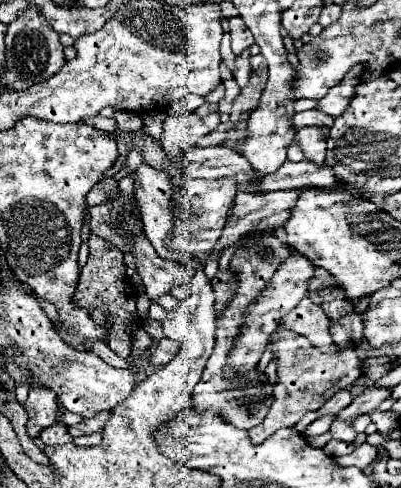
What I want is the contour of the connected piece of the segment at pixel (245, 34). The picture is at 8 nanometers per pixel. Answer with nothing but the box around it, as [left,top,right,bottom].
[229,16,253,56]

